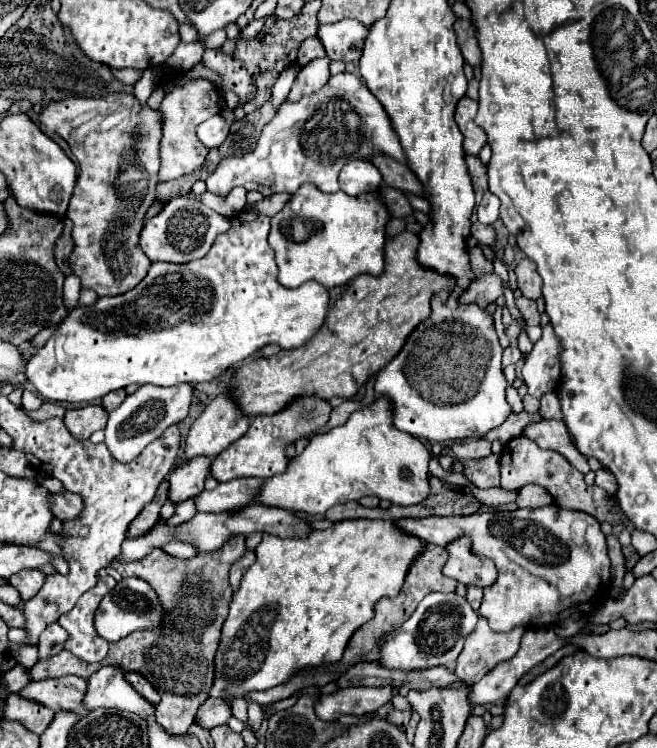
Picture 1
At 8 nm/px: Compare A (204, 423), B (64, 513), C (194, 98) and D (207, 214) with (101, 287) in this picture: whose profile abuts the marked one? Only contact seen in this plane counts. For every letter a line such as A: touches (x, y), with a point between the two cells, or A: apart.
A: apart
B: apart
C: touches (159, 144)
D: touches (140, 245)

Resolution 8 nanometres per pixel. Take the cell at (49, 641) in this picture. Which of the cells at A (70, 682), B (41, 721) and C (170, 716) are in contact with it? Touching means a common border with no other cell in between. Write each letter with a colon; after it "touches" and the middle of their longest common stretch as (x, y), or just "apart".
A: apart
B: apart
C: touches (51, 656)

